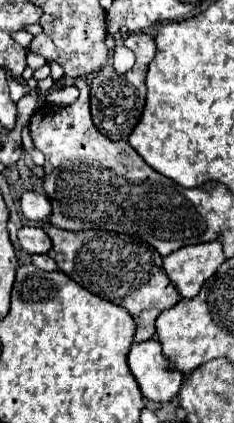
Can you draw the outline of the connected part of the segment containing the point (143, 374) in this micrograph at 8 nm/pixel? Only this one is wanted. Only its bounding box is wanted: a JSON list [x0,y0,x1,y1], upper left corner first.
[127,338,183,402]

